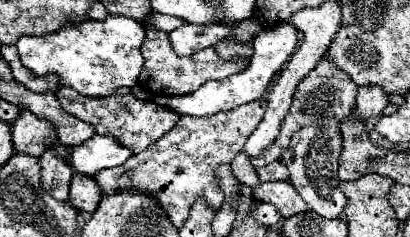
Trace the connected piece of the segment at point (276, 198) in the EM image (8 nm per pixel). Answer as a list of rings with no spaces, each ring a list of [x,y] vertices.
[[[264,182],[258,188],[252,188],[252,196],[254,200],[274,204],[284,218],[310,210],[290,182]]]

